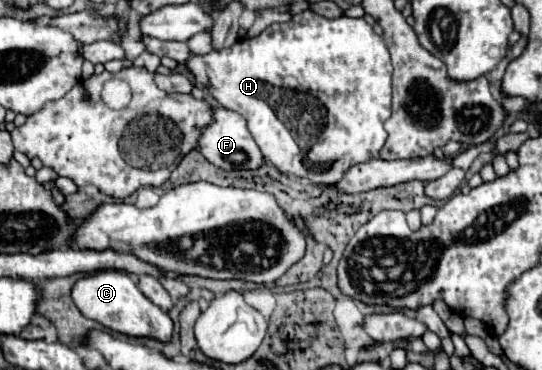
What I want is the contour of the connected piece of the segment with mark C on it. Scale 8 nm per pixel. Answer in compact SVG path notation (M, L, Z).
M100 271L76 281L72 299L84 317L98 321L112 331L128 337L150 337L162 343L172 339L174 323L168 313L154 305L124 271Z

